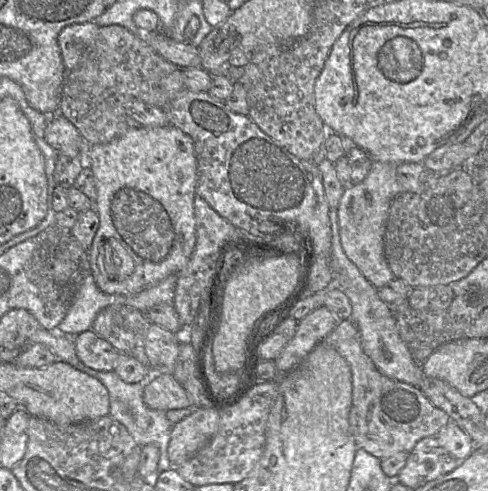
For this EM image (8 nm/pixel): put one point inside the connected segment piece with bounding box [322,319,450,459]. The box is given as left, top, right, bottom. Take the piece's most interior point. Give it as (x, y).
(387, 416)

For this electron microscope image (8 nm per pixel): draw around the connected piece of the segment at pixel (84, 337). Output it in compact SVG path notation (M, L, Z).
M92 330L74 336L75 350L80 361L96 371L114 371L120 352Z

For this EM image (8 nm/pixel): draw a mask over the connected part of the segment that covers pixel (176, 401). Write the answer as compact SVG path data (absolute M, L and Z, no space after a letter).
M169 374L148 376L143 400L149 408L164 412L192 406L184 386Z

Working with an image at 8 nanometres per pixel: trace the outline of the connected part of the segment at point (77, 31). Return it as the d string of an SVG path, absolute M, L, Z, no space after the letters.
M83 22L70 24L64 27L58 34L58 45L61 52L61 57L64 65L63 72L63 82L61 97L59 103L59 112L65 118L67 118L80 132L81 136L88 145L94 144L106 144L116 138L122 136L128 129L129 125L127 123L127 111L130 102L141 100L145 103L154 105L156 107L166 107L169 103L180 95L181 92L186 90L184 81L183 81L183 71L182 68L178 67L174 63L164 59L159 54L157 54L147 43L145 43L138 34L131 32L125 27L120 25L110 25L105 27L99 27L94 22Z

